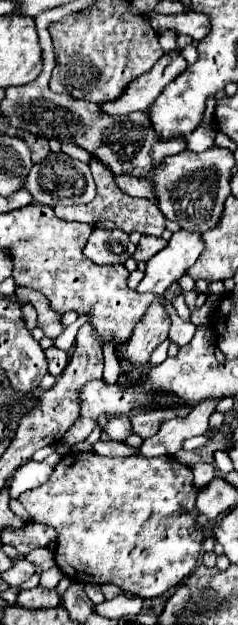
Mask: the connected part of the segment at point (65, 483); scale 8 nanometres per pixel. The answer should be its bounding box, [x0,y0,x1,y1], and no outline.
[20,452,204,598]

